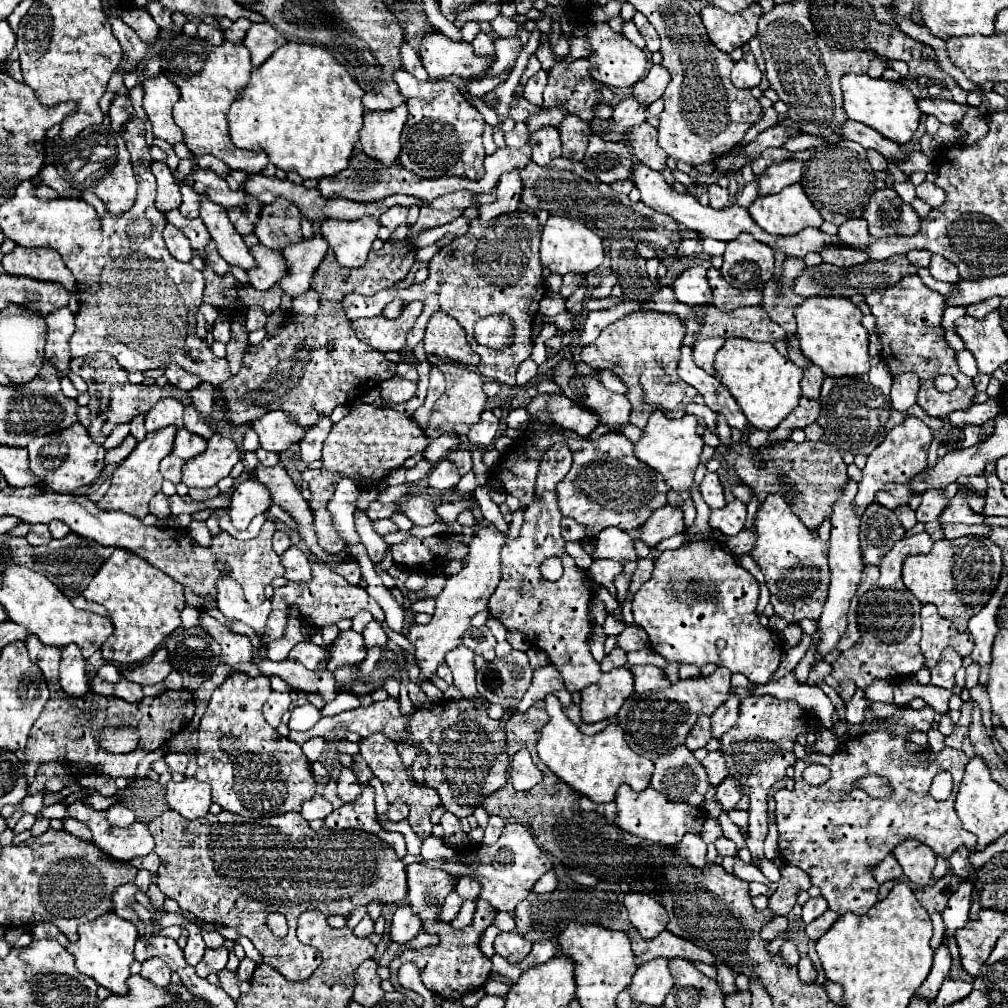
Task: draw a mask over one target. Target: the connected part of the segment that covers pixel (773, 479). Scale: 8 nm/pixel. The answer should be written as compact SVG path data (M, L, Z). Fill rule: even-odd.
M787 439L785 443L759 449L749 447L749 443L735 443L725 451L725 459L737 469L741 481L753 489L759 503L763 503L767 495L783 495L793 513L809 529L819 529L821 523L831 517L833 503L841 497L843 483L847 483L847 465L839 449L823 441L793 443Z

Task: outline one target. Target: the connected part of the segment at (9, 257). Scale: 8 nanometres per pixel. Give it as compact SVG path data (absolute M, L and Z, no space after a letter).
M15 247L11 253L3 255L1 267L9 275L23 275L39 281L57 281L67 291L75 291L73 273L61 261L61 255L53 249L27 249Z

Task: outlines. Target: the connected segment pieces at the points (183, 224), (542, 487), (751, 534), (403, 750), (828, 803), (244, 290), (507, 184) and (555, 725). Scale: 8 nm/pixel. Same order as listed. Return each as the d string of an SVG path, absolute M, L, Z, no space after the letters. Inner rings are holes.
M179 209L167 211L167 213L165 213L165 217L167 217L167 221L169 221L169 223L173 223L179 231L183 231L183 235L191 241L191 247L193 247L195 251L199 251L199 253L201 253L201 257L203 257L203 261L205 261L203 251L205 251L205 245L207 245L209 233L207 233L207 229L205 229L203 221L201 221L201 219L185 219L185 217L181 217Z
M555 443L553 447L549 447L545 457L541 459L535 499L525 511L521 535L508 541L501 551L502 577L489 599L489 611L507 629L521 631L533 647L543 649L551 665L555 665L561 673L569 693L579 693L583 687L595 683L601 677L601 669L593 659L587 643L593 627L589 617L589 605L593 601L593 581L583 569L575 565L573 557L567 555L565 539L561 537L563 515L557 507L555 487L569 469L569 447L565 443ZM547 557L559 557L563 561L563 577L555 583L543 579L539 573L539 565Z
M755 525L753 527L745 527L741 533L737 533L737 537L725 537L725 549L739 557L739 555L745 555L745 553L751 553L751 547L753 543L757 541L757 531L755 531Z
M397 743L397 749L399 749L399 755L401 755L401 761L403 761L403 765L407 767L407 771L409 771L409 775L411 775L411 763L413 763L413 759L415 759L415 753L417 753L417 749L413 747L413 745L409 745L409 743Z
M929 705L923 711L909 707L897 715L895 725L851 737L839 745L835 755L809 753L805 759L797 759L793 777L795 787L791 791L779 789L773 795L777 805L779 855L789 865L807 871L811 883L817 885L821 895L829 901L829 909L841 915L847 911L863 915L877 901L879 883L873 877L873 867L881 863L901 839L917 839L943 859L959 845L969 847L969 851L975 851L977 847L975 835L961 827L953 809L969 757L957 749L943 749L939 753L909 753L905 749L907 729L927 731L927 725L933 723L933 715L935 711ZM803 761L805 765L827 765L831 769L831 779L819 787L811 787L801 777ZM939 771L949 771L953 775L953 793L947 801L935 801L929 795L929 785ZM869 773L885 777L893 793L885 799L873 799L862 789L853 787L857 779Z
M211 267L203 269L205 275L205 295L203 303L217 307L219 315L233 319L249 307L261 307L267 315L279 309L283 291L275 285L267 291L255 291L251 285L239 283L233 273L217 275Z
M517 171L501 175L501 179L497 183L497 189L495 189L497 199L493 203L479 205L479 219L489 221L489 219L495 219L495 217L499 217L503 213L517 211L521 189L523 187L521 187L521 179L519 179Z
M555 695L545 697L547 713L549 713L549 723L543 727L539 743L537 743L537 753L541 761L565 783L569 783L575 791L581 795L591 797L597 803L609 803L615 797L615 791L621 783L631 785L633 791L643 791L649 785L651 773L653 773L653 763L649 759L643 759L637 755L627 743L625 743L625 733L617 723L605 727L601 733L595 735L585 735L579 731L577 725L573 725L567 715L563 713L561 701Z

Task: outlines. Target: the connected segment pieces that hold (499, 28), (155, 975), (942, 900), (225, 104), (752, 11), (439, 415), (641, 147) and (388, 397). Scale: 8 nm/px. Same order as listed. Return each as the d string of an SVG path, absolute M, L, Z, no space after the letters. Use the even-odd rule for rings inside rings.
M499 15L499 17L491 23L491 27L493 27L495 33L501 35L501 37L517 37L517 33L519 33L519 29L521 29L521 25L519 25L515 19L507 19L507 17L503 17L503 15Z
M153 957L153 959L143 961L141 975L143 975L145 979L153 981L153 983L159 985L159 987L167 987L167 985L169 985L169 979L171 979L171 969L167 967L165 961Z
M947 871L933 885L927 885L927 887L921 887L921 889L913 889L913 893L915 893L915 897L919 899L919 903L925 909L939 911L939 909L943 909L947 905L947 899L957 889L957 885L961 885L961 879L953 871Z
M181 33L165 47L163 73L181 91L181 99L173 107L173 119L183 129L187 147L195 155L215 155L231 169L239 169L249 175L261 173L261 169L269 163L269 157L265 157L263 151L247 151L233 147L233 141L229 139L227 111L239 97L239 91L247 87L251 69L253 65L249 59L249 51L243 45L233 45L229 41L219 47L213 47L199 37L189 37Z
M751 3L739 13L727 13L713 5L705 5L701 11L709 39L725 53L731 53L757 35L757 21L761 15L763 9L759 3Z
M437 363L439 369L445 375L447 381L447 389L445 393L437 399L433 413L431 413L431 421L425 429L425 435L429 437L439 437L443 433L457 433L457 435L467 435L469 427L477 423L477 419L481 419L481 411L485 411L487 405L487 395L483 391L483 379L481 375L477 375L475 371L467 369L461 363Z
M639 125L639 127L633 127L633 131L629 131L629 135L625 135L625 137L637 159L641 159L651 169L657 169L657 171L667 169L669 155L657 145L657 129L655 127Z
M395 375L395 377L387 379L387 381L383 381L379 385L379 389L381 389L381 401L385 405L399 405L399 403L409 401L415 395L417 383Z

